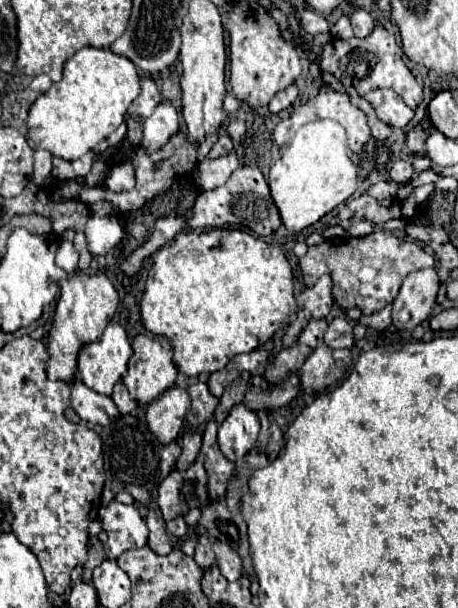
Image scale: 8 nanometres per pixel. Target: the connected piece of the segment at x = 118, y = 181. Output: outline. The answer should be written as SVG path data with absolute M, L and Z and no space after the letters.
M132 163L112 165L104 183L112 191L130 191L136 185L136 175L134 175Z

